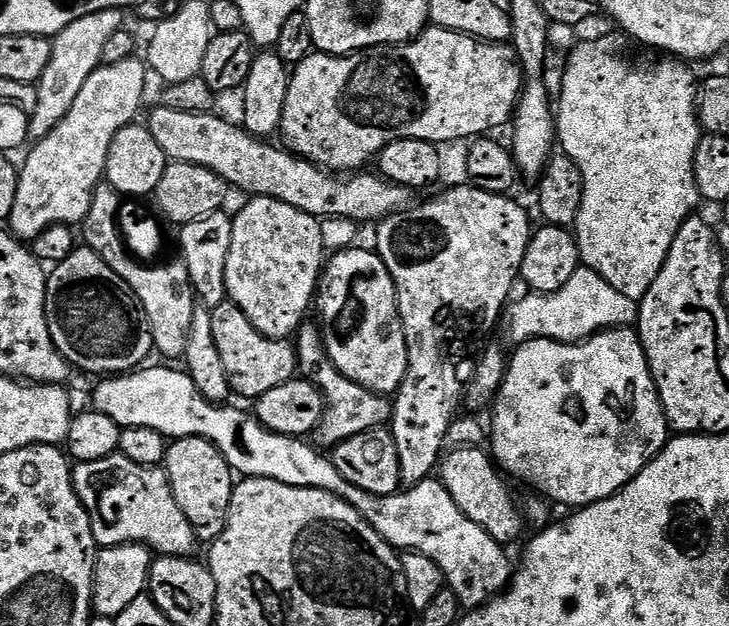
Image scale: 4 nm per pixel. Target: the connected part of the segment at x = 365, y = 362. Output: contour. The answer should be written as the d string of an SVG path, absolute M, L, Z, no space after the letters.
M353 246L335 253L323 269L314 297L328 359L346 378L381 394L392 394L408 373L404 327L390 270L371 247Z

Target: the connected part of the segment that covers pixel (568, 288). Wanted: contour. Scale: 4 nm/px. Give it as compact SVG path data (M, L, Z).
M581 267L557 292L527 294L516 305L511 305L508 316L508 332L513 345L519 346L527 340L556 340L560 344L580 344L598 332L610 328L626 328L638 320L637 301L618 294L610 282L606 282L594 270Z

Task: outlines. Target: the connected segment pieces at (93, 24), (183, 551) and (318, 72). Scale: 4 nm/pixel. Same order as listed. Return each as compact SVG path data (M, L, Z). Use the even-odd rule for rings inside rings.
M111 8L110 10L98 10L98 14L86 14L86 18L78 18L70 22L52 40L52 57L50 66L42 74L42 78L36 84L38 90L38 106L28 117L28 135L33 141L46 138L66 114L70 114L70 106L74 106L74 98L78 98L82 86L86 86L86 78L94 74L94 70L103 65L102 50L106 42L114 33L125 27L125 13Z
M117 454L98 462L79 462L72 469L74 490L90 514L90 526L100 548L142 544L160 556L191 557L198 541L190 522L178 510L163 467L148 467Z
M429 26L414 40L406 44L385 44L382 48L366 48L362 52L351 52L349 56L328 56L324 52L313 51L301 64L291 69L286 94L286 106L282 110L280 119L279 139L283 147L289 152L295 152L311 164L316 164L333 174L352 174L363 164L368 164L379 157L380 152L387 144L393 144L399 140L425 140L437 146L445 146L451 140L464 140L480 138L485 134L492 134L495 128L506 125L513 119L516 106L520 100L522 91L522 71L518 63L513 47L505 46L500 42L485 42L474 36L463 36L461 32L451 32L445 28Z

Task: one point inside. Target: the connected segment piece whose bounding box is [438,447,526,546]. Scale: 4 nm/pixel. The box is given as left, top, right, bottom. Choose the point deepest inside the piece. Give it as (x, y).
(471, 475)

